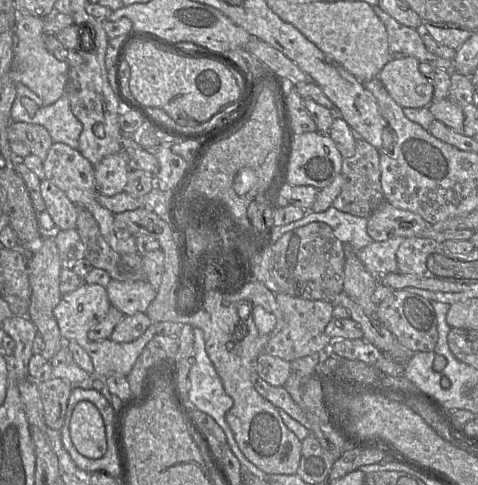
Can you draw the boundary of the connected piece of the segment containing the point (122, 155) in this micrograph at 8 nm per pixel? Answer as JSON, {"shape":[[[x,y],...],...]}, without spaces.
{"shape":[[[121,149],[94,166],[95,188],[105,196],[114,196],[124,191],[128,173],[128,155]]]}

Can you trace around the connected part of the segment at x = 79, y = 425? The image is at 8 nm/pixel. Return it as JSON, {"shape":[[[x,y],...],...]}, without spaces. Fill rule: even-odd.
{"shape":[[[80,401],[70,420],[70,437],[77,453],[86,459],[98,460],[108,449],[102,415],[91,402]]]}

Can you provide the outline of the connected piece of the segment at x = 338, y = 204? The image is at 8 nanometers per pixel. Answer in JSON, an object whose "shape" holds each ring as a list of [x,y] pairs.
{"shape":[[[356,136],[355,153],[342,160],[341,174],[345,177],[346,183],[332,206],[339,211],[368,218],[385,200],[380,181],[379,151],[364,139]]]}

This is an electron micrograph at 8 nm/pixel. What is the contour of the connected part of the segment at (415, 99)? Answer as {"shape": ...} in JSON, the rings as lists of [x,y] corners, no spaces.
{"shape":[[[411,56],[389,60],[379,73],[392,99],[402,108],[428,107],[433,86],[419,71],[419,61]]]}

